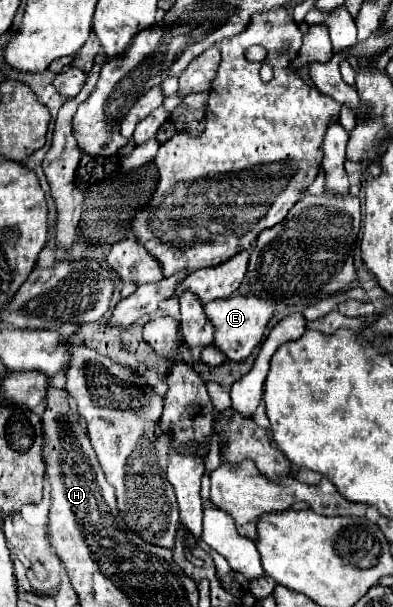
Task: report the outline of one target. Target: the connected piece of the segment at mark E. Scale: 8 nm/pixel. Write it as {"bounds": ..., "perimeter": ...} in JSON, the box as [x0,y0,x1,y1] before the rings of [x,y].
{"bounds":[204,296,276,360],"perimeter":[[[232,296],[222,300],[212,300],[204,306],[206,316],[214,324],[214,346],[220,348],[230,360],[244,360],[250,356],[250,352],[262,342],[264,330],[274,314],[276,302],[256,298],[256,296]]]}

